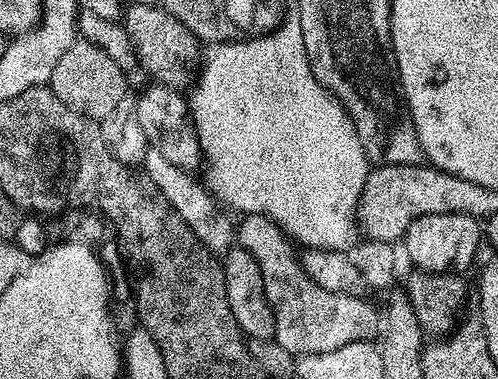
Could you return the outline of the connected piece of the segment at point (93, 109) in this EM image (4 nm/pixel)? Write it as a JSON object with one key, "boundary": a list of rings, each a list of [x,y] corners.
{"boundary":[[[83,41],[73,43],[70,49],[66,49],[66,53],[62,53],[58,65],[54,65],[50,86],[58,101],[97,121],[103,121],[110,113],[114,113],[118,101],[122,101],[126,94],[122,69],[118,69],[118,65],[114,65],[114,61],[110,61],[102,49]]]}

